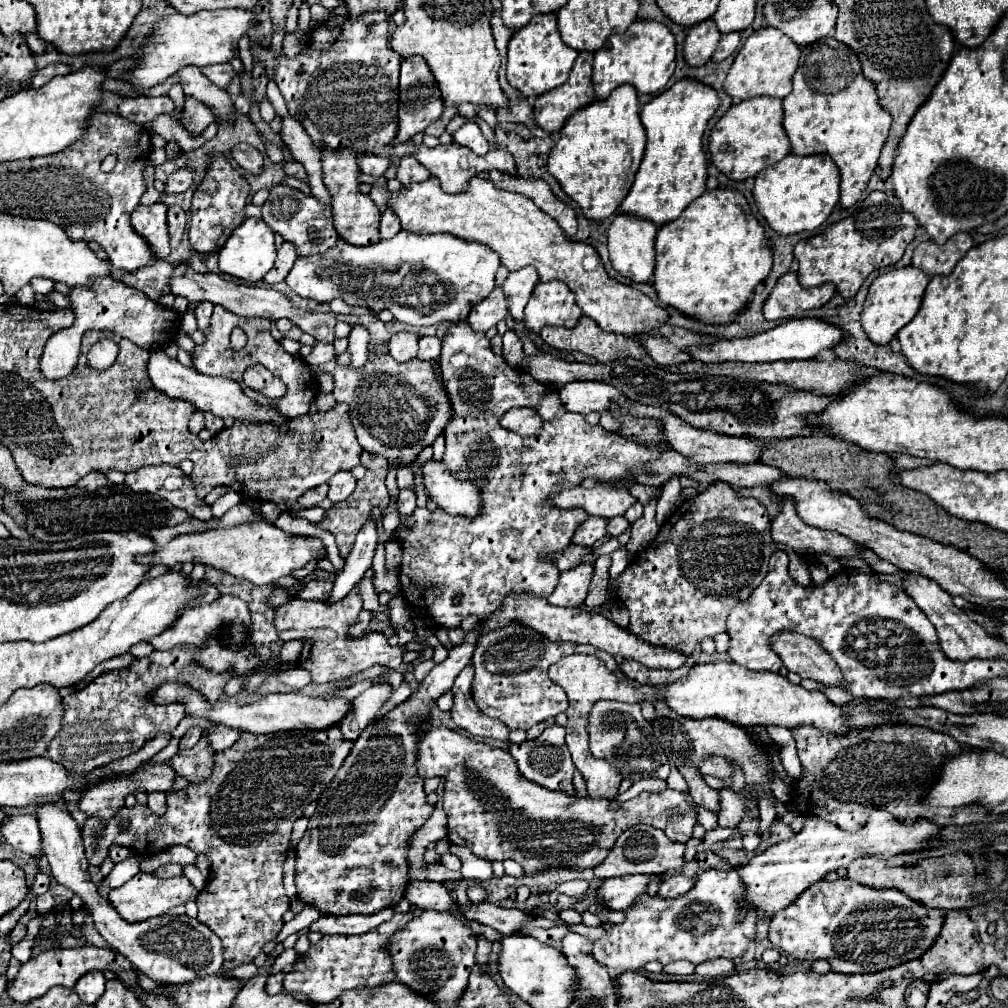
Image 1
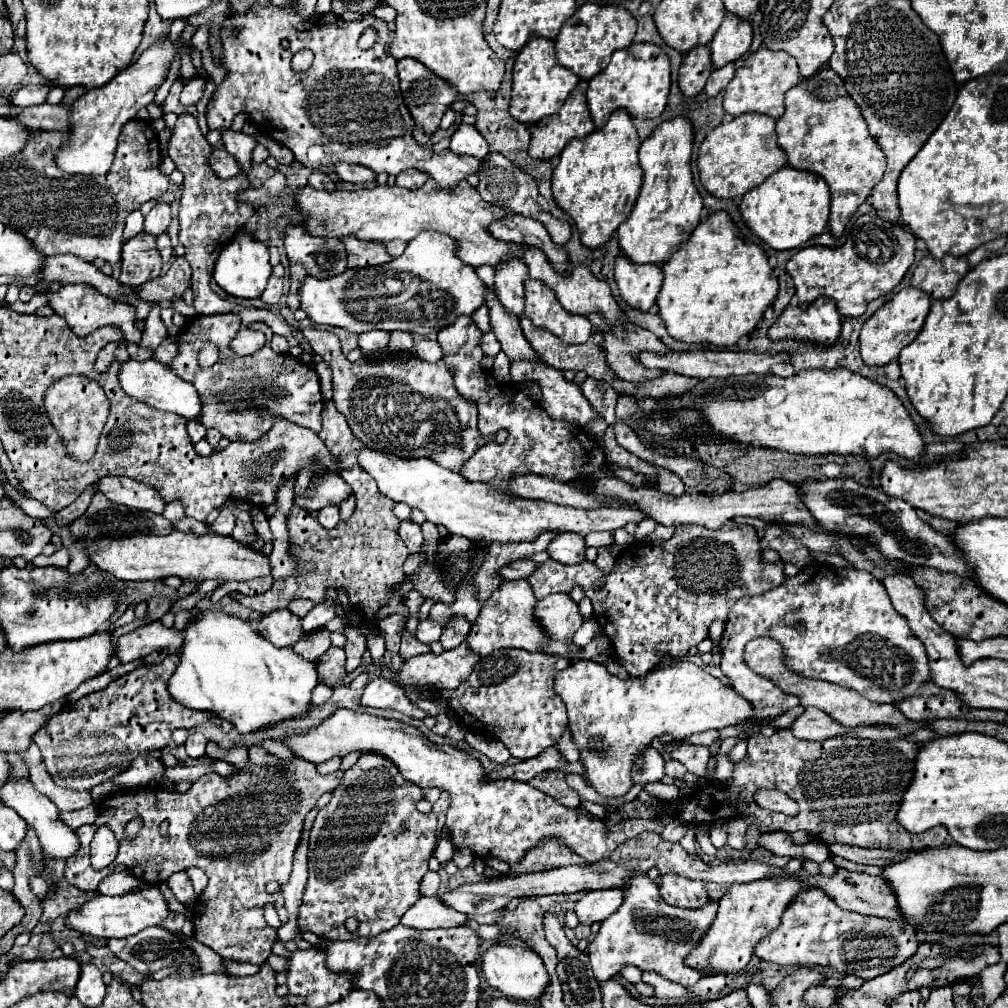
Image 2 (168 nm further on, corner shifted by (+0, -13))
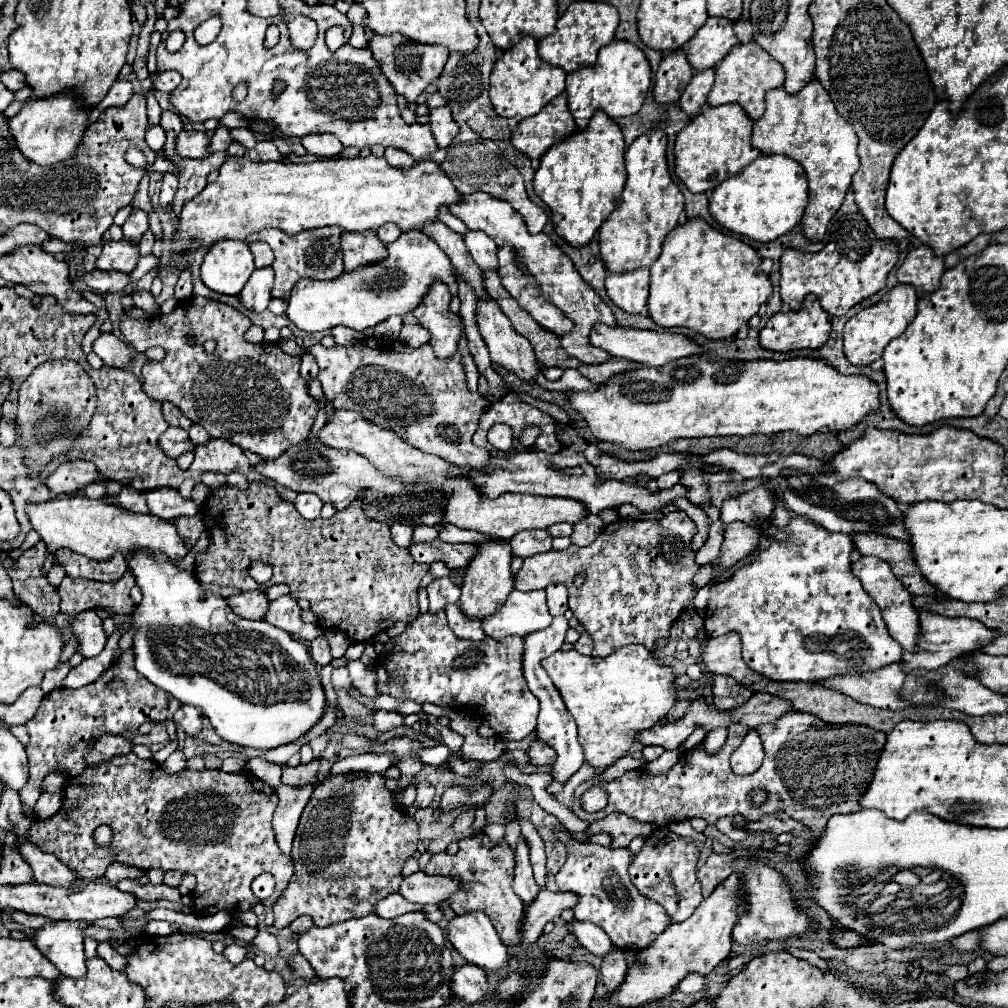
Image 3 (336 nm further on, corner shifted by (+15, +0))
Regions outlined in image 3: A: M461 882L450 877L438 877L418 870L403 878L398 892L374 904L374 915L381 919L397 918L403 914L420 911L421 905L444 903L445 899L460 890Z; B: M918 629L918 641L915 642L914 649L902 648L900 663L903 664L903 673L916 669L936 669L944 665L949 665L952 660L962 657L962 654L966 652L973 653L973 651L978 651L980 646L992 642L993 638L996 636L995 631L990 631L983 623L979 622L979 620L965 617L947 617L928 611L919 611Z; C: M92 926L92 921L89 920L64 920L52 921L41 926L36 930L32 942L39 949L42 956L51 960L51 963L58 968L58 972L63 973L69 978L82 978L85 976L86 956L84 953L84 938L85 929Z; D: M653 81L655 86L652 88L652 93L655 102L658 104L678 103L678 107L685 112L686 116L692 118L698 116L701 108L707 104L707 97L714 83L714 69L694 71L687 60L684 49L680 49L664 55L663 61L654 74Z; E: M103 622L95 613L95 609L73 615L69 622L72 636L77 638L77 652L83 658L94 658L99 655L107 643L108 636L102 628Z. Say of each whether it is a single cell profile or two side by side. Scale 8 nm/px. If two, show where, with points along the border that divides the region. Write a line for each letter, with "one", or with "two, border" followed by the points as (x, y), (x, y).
A: two, border (398, 890), (405, 899), (420, 905)
B: one
C: one
D: two, border (694, 71), (680, 94), (678, 102)
E: one

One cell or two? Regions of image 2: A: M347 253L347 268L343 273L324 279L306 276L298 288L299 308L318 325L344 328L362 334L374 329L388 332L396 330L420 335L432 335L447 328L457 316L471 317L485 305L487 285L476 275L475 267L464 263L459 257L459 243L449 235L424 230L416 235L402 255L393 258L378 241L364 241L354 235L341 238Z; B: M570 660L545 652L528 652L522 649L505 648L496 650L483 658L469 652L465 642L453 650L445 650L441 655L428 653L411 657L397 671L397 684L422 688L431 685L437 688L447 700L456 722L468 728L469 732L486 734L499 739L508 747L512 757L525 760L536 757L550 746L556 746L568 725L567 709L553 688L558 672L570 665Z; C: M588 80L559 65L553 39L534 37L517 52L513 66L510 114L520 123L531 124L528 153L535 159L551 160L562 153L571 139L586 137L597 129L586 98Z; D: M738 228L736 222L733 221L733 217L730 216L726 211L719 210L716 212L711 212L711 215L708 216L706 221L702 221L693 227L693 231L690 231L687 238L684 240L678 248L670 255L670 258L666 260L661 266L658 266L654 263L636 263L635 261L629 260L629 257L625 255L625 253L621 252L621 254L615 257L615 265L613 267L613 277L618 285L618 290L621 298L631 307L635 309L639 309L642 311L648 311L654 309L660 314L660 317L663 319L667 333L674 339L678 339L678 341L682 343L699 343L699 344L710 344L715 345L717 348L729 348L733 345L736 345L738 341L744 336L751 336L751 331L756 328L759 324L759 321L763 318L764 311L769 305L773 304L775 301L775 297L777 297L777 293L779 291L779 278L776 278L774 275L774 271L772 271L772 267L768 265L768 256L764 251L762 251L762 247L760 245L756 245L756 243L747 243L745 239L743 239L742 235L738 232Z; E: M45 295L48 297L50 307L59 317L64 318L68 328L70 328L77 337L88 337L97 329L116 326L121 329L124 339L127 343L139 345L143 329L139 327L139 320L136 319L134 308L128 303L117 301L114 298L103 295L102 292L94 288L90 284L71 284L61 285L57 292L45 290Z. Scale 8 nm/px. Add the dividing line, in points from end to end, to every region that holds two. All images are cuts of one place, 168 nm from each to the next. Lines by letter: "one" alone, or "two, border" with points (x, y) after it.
A: two, border (392, 257), (388, 262), (382, 264), (347, 268)
B: two, border (479, 658), (468, 677), (456, 688), (442, 689), (440, 691)
C: two, border (581, 79), (567, 95), (558, 110), (531, 124)
D: two, border (661, 266), (662, 282), (657, 292), (655, 307)
E: one

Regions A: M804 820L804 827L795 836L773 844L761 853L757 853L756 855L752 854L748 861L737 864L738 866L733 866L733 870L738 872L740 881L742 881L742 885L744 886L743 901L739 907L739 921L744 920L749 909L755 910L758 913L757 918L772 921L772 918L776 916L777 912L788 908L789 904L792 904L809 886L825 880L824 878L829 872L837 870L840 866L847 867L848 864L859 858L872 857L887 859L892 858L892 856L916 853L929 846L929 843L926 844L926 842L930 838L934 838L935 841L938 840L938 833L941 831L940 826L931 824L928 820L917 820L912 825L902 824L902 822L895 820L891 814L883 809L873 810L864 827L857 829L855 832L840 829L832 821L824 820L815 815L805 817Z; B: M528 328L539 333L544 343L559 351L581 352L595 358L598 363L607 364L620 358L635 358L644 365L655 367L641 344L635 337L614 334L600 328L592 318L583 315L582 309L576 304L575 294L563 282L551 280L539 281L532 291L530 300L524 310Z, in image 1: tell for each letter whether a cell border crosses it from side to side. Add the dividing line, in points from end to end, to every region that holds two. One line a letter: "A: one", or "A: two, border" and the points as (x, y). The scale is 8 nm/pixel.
A: one
B: two, border (582, 314), (577, 324), (573, 327), (546, 325), (539, 333)

